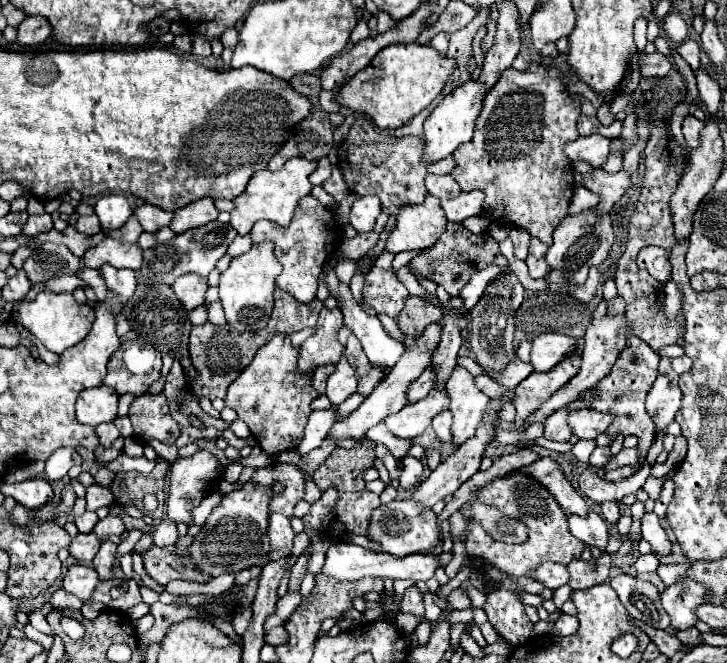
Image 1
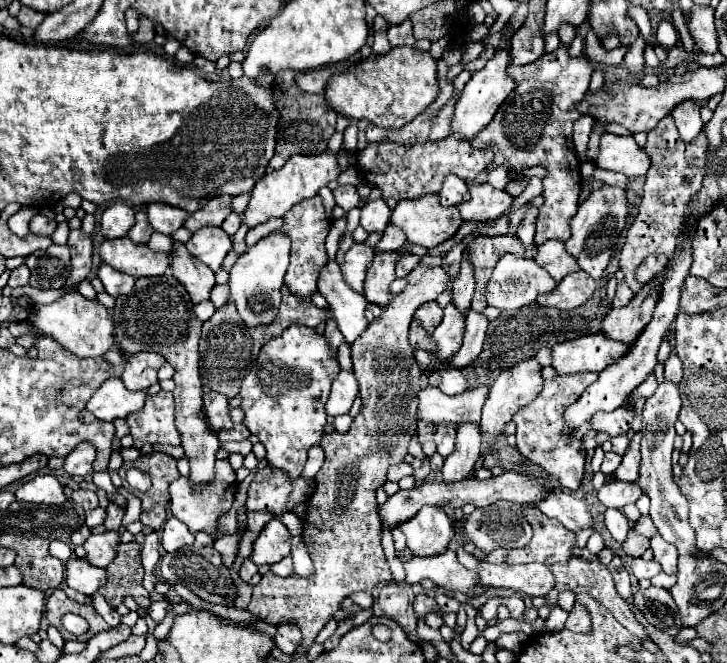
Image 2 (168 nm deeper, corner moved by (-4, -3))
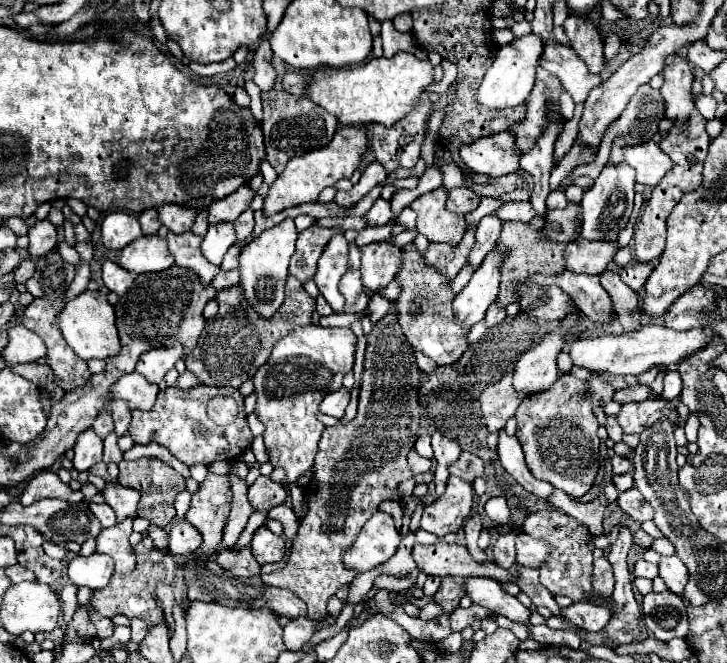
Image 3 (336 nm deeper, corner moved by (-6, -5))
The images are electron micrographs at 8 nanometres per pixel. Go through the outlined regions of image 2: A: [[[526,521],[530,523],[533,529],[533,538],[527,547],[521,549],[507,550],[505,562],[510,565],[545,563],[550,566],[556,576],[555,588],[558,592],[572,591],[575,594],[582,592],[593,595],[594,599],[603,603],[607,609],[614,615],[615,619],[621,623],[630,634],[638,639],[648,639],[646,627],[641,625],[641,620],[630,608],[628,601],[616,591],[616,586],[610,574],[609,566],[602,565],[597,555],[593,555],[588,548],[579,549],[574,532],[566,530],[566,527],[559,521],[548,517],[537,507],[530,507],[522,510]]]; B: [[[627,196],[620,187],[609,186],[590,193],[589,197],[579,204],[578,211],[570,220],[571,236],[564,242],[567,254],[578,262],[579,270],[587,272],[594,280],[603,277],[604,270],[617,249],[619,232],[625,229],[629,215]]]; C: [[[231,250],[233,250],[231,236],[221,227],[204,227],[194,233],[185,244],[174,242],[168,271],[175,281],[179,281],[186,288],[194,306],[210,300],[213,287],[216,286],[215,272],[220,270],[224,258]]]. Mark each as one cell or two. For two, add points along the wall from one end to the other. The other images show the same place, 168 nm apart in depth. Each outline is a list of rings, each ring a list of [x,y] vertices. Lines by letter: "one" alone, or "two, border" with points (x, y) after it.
A: two, border (575, 545), (568, 562), (555, 563), (550, 566)
B: one
C: two, border (185, 244), (184, 248), (190, 254), (214, 272)

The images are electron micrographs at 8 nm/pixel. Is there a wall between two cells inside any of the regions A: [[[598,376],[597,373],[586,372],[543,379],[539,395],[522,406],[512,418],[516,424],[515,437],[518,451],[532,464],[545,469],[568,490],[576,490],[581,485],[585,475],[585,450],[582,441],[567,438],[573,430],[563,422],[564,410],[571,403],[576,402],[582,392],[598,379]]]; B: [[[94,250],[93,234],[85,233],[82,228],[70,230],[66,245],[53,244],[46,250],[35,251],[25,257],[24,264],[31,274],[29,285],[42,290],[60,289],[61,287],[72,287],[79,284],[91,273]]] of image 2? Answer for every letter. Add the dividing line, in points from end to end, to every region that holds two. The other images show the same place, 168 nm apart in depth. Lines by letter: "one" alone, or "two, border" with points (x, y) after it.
A: one
B: two, border (67, 243), (70, 253), (70, 271), (68, 280), (65, 283), (66, 285)

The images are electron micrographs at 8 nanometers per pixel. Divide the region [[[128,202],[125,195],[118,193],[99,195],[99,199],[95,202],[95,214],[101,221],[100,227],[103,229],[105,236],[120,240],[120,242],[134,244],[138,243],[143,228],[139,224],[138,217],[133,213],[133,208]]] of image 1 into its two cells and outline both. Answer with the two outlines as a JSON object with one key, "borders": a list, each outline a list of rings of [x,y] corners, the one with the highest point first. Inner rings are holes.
{"borders":[[[[118,193],[99,195],[95,202],[95,214],[101,221],[100,227],[103,230],[122,228],[133,213],[133,208],[128,202],[125,195]]],[[[132,213],[126,224],[122,228],[117,228],[114,230],[103,230],[103,234],[109,238],[114,238],[120,240],[124,243],[138,243],[139,236],[142,234],[143,228],[139,224],[138,217]]]]}

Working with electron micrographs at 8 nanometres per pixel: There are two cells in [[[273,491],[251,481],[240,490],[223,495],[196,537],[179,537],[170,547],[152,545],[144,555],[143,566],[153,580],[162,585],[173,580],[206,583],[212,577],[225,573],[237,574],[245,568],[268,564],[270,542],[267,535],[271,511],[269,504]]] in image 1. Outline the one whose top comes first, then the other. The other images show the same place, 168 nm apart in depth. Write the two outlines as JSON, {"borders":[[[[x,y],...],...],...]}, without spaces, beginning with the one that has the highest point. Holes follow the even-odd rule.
{"borders":[[[[249,481],[240,490],[223,495],[220,505],[212,510],[187,553],[199,571],[215,577],[227,572],[237,574],[245,568],[262,568],[268,564],[270,542],[267,530],[271,494],[271,488]]],[[[191,535],[179,537],[170,547],[152,545],[142,555],[145,572],[162,585],[173,580],[197,583],[211,580],[212,575],[199,571],[198,567],[195,567],[195,562],[187,555],[194,538]]]]}

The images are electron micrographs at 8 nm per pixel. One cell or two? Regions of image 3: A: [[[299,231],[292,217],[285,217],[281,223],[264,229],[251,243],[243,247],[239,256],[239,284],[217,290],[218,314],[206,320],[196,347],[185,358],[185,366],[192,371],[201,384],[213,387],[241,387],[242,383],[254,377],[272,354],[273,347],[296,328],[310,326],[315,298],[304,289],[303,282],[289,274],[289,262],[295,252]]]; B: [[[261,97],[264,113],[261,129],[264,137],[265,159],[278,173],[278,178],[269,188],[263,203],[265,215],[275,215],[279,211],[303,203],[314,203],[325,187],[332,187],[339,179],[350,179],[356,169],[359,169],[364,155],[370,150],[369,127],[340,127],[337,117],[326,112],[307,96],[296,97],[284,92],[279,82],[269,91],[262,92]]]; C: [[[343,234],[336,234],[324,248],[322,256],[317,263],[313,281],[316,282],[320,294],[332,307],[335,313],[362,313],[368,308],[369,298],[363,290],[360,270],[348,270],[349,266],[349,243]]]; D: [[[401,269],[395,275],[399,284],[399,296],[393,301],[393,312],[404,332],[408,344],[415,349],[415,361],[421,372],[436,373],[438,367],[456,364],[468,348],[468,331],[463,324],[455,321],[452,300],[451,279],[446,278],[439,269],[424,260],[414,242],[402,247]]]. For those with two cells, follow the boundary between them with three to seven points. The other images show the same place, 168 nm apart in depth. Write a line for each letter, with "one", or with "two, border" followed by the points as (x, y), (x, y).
A: two, border (289, 274), (284, 283), (283, 300), (269, 317), (264, 317), (247, 302), (239, 284)
B: two, border (339, 126), (334, 132), (333, 137), (324, 146), (294, 156), (278, 174)
C: two, border (347, 269), (337, 286), (344, 300), (341, 312)
D: two, border (415, 350), (423, 352), (437, 367)

